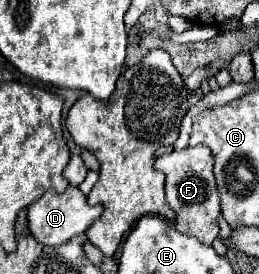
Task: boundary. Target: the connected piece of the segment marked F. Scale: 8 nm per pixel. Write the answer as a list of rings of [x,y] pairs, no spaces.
[[[198,145],[186,147],[182,151],[172,151],[158,157],[154,169],[166,175],[166,203],[176,213],[176,231],[196,237],[204,245],[212,245],[220,231],[220,195],[214,181],[214,157],[210,149],[206,149],[206,145]]]

